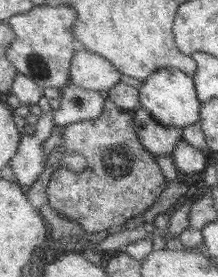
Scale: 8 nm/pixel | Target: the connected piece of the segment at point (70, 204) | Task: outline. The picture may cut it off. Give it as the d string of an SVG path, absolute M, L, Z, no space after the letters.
M106 99L100 118L65 125L64 141L55 150L65 153L79 153L87 162L83 172L75 172L59 166L47 184L47 197L55 212L76 221L86 234L105 232L113 225L122 225L132 217L137 217L147 211L161 195L167 186L166 178L161 173L156 156L147 151L139 141L133 127L133 112L120 109Z

